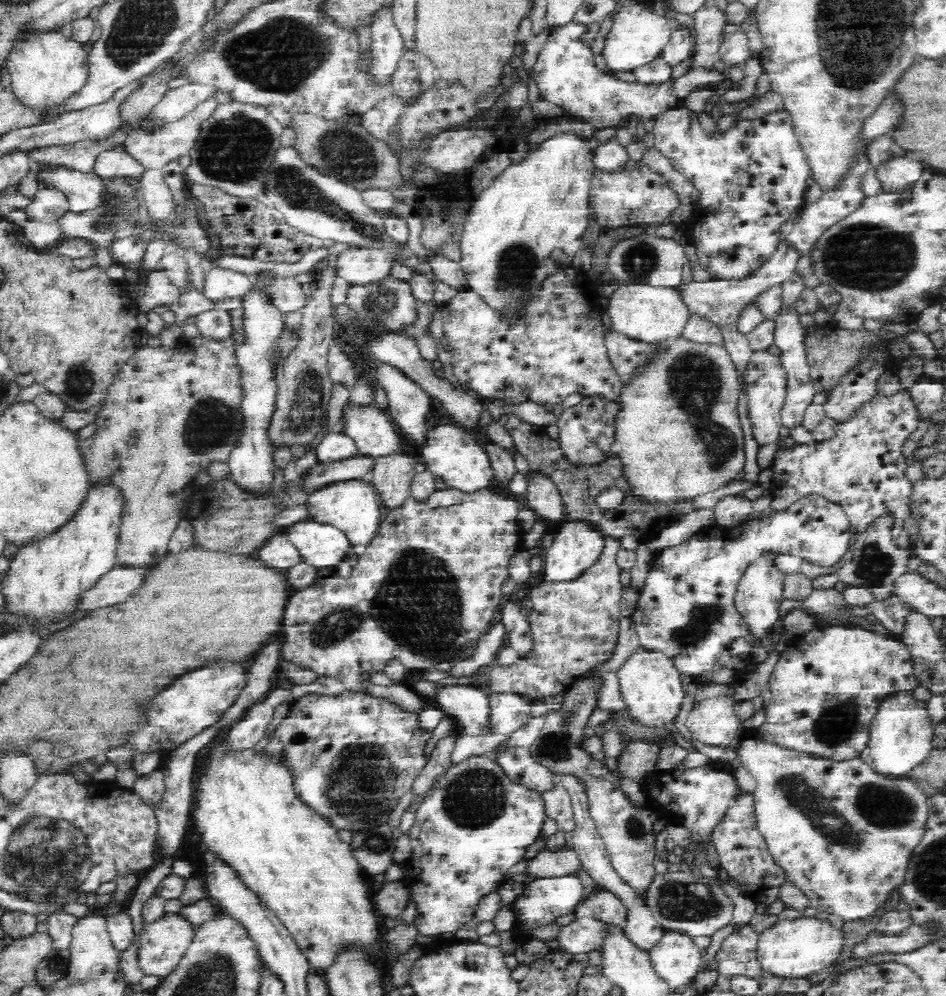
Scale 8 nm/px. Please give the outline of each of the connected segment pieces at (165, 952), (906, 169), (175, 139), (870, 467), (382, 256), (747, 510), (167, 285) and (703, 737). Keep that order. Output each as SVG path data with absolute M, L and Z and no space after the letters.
M176 913L165 914L141 931L137 963L146 976L163 979L180 962L193 937L193 928Z
M894 156L876 169L876 175L886 192L902 192L919 182L924 174L924 164L908 156Z
M210 96L207 100L196 106L185 118L177 122L160 127L151 133L131 133L129 140L122 146L122 150L124 150L126 155L130 155L132 160L146 171L164 169L172 160L188 156L192 146L196 142L198 134L200 134L200 124L210 116L210 113L216 108L216 104L214 98Z
M901 390L894 396L882 396L880 400L872 402L872 406L868 406L864 412L860 412L858 416L854 416L848 422L837 424L834 428L834 436L822 442L814 442L809 444L800 444L796 442L794 446L786 446L784 438L778 437L776 442L776 450L769 467L772 470L772 481L767 493L771 495L771 512L782 512L786 507L805 494L818 493L824 495L826 499L830 499L838 503L849 518L849 546L848 550L842 555L842 558L830 566L813 565L802 557L784 553L782 551L774 551L775 565L780 569L782 574L791 572L800 572L812 579L822 574L832 574L844 564L851 561L852 546L857 542L858 538L868 527L880 518L891 518L891 527L889 528L894 544L898 548L912 549L912 538L903 529L903 522L909 514L909 496L911 486L907 481L905 470L908 468L905 463L904 456L901 453L901 446L908 436L917 428L917 412L910 400L909 394Z
M344 248L330 262L333 275L347 283L366 284L390 274L394 260L384 251L366 248Z
M724 496L713 508L716 526L720 529L734 529L740 527L749 520L752 511L752 501L736 496Z
M155 268L146 274L146 285L136 301L138 312L147 312L155 306L171 305L180 296L178 287L170 281L165 272Z
M724 696L695 703L686 726L700 743L726 748L737 738L741 721L734 711L734 700Z

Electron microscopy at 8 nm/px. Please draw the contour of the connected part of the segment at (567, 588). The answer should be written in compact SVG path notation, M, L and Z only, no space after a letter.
M602 535L602 540L603 547L600 556L580 578L568 583L545 583L543 581L538 588L530 590L526 599L532 602L532 610L528 612L533 638L532 650L526 656L519 657L514 664L503 666L494 660L486 666L483 670L487 673L486 680L478 685L489 695L516 693L538 700L556 698L556 696L561 696L567 685L581 672L611 658L619 636L620 624L618 622L621 616L618 604L623 588L620 583L623 570L618 565L618 552L623 548L620 539Z

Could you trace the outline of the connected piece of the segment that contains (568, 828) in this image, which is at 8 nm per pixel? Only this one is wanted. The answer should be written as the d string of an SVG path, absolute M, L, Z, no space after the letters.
M562 781L537 792L544 807L545 818L552 818L562 832L574 832L575 816L570 793Z

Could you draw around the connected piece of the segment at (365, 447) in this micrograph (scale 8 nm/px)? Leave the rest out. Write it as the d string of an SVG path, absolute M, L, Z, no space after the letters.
M349 398L342 404L339 422L342 431L358 445L357 456L374 458L405 450L401 436L394 431L386 410L374 403L356 403Z

